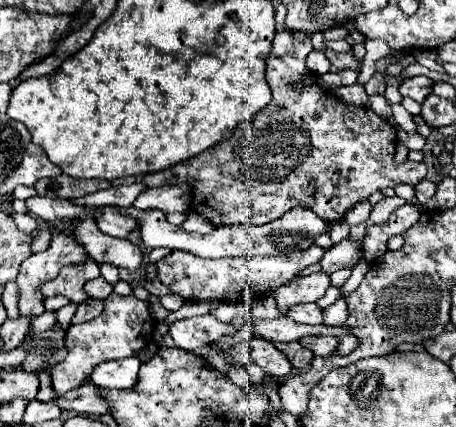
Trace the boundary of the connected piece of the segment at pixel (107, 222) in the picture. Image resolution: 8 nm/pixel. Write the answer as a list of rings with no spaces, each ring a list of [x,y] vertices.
[[[103,206],[101,210],[103,214],[97,216],[97,226],[103,234],[109,234],[109,236],[117,236],[117,238],[127,238],[135,228],[137,228],[137,222],[129,216],[123,216],[123,214],[117,214],[113,208],[109,206]]]

